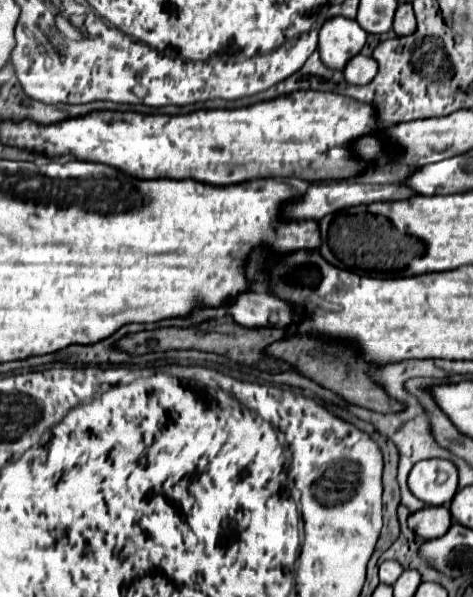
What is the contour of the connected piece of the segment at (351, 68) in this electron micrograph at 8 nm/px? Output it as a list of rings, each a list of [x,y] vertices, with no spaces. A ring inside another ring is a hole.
[[[356,55],[352,57],[346,67],[344,67],[344,79],[348,83],[354,83],[354,85],[366,85],[374,79],[378,71],[378,63],[372,59],[372,57],[364,57],[364,55]]]

